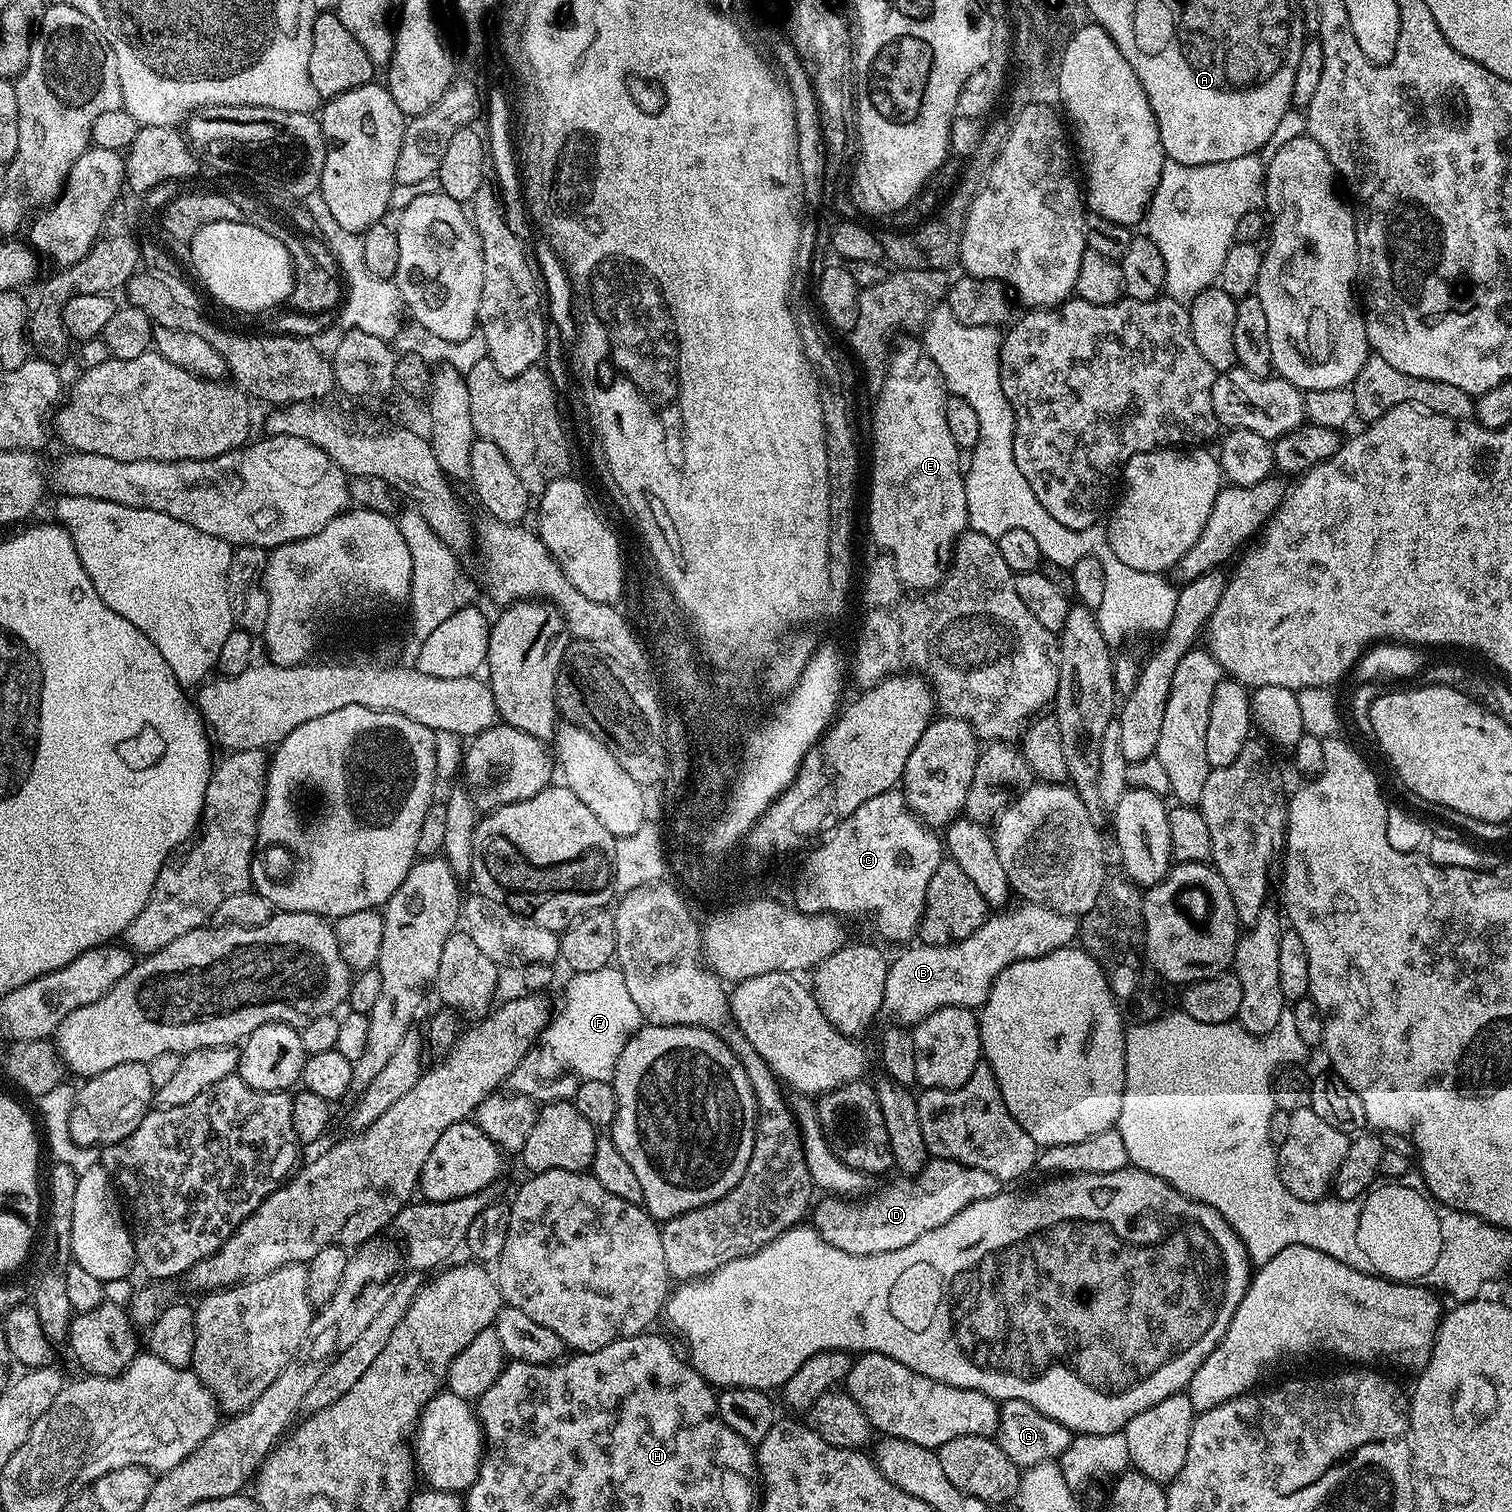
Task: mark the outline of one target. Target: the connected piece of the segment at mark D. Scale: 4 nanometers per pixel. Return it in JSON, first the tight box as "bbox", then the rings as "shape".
{"bbox":[811,1159,1002,1256],"shape":[[[929,1159],[924,1169],[915,1178],[899,1178],[892,1180],[885,1188],[877,1190],[873,1196],[865,1195],[863,1198],[824,1198],[820,1205],[815,1205],[811,1213],[811,1223],[820,1237],[838,1250],[846,1250],[855,1256],[865,1256],[875,1252],[893,1252],[902,1250],[902,1246],[910,1246],[910,1242],[918,1242],[922,1234],[930,1234],[938,1226],[950,1222],[954,1214],[966,1210],[974,1202],[982,1198],[997,1196],[1002,1190],[1002,1182],[994,1178],[994,1174],[986,1174],[986,1170],[978,1170],[974,1166],[960,1164],[956,1160]]]}

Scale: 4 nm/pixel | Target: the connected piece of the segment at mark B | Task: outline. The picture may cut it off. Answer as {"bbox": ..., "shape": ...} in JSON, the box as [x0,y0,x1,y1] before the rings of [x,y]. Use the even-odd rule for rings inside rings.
{"bbox":[883,902,1080,1026],"shape":[[[1031,902],[1013,903],[1003,910],[996,910],[989,915],[974,934],[966,938],[956,940],[952,944],[926,944],[917,943],[917,948],[908,948],[895,957],[891,957],[886,978],[886,990],[884,991],[883,1015],[893,1016],[893,1021],[904,1026],[914,1026],[922,1018],[926,1018],[934,1010],[946,1006],[958,1006],[959,1008],[979,1009],[986,1002],[988,991],[992,984],[1010,966],[1019,960],[1029,960],[1045,956],[1047,952],[1053,952],[1055,948],[1067,948],[1080,935],[1079,919],[1070,914],[1056,912],[1047,908],[1045,904]]]}

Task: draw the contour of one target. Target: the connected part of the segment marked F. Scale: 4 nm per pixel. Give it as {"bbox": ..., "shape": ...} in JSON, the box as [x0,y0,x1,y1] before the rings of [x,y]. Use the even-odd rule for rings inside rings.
{"bbox":[542,966,642,1081],"shape":[[[609,966],[602,970],[577,972],[572,981],[564,988],[564,1001],[560,1009],[555,1009],[548,1025],[542,1033],[542,1044],[552,1048],[552,1052],[565,1064],[567,1071],[581,1081],[598,1079],[611,1081],[618,1058],[626,1046],[626,1042],[642,1026],[642,1017],[638,1006],[630,998],[630,990],[626,990],[626,982],[622,978],[619,967]]]}

